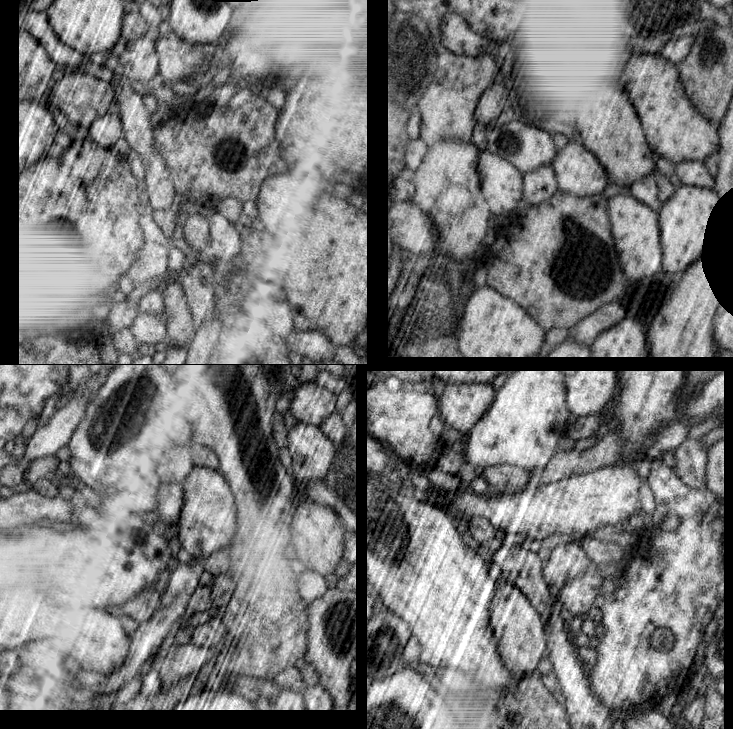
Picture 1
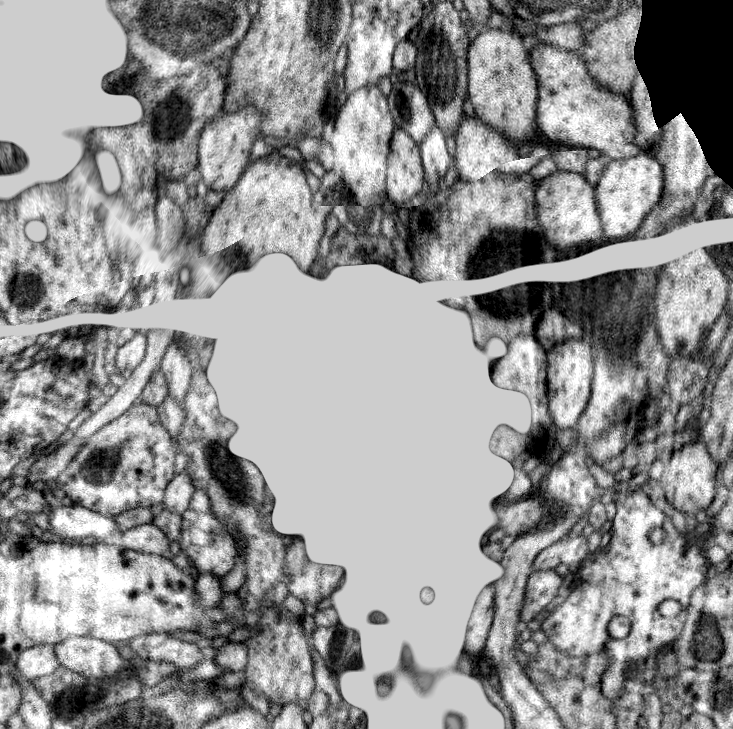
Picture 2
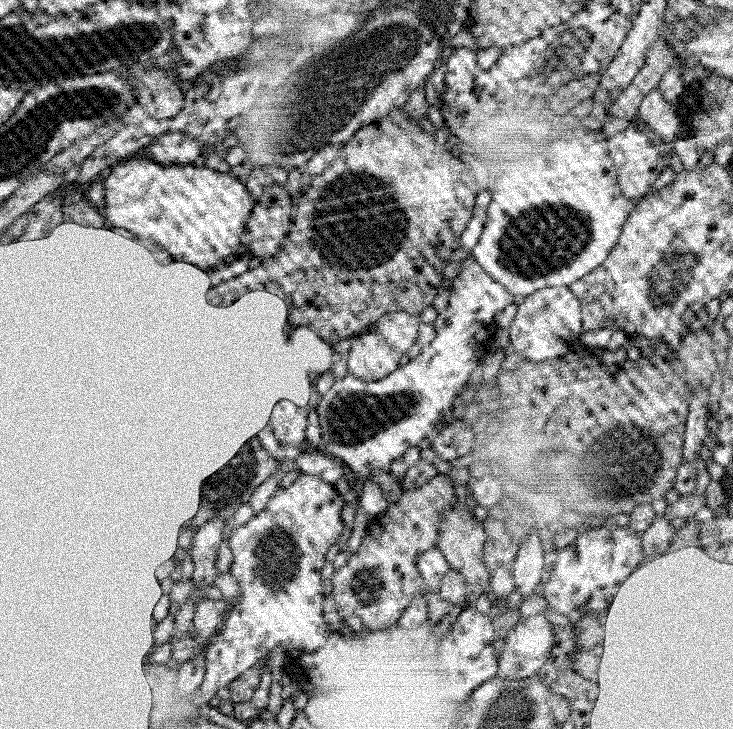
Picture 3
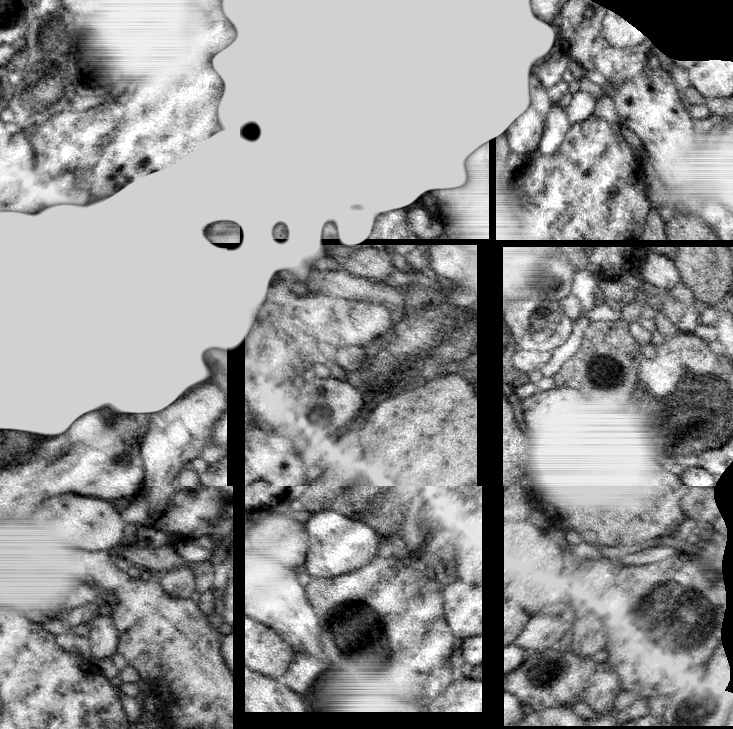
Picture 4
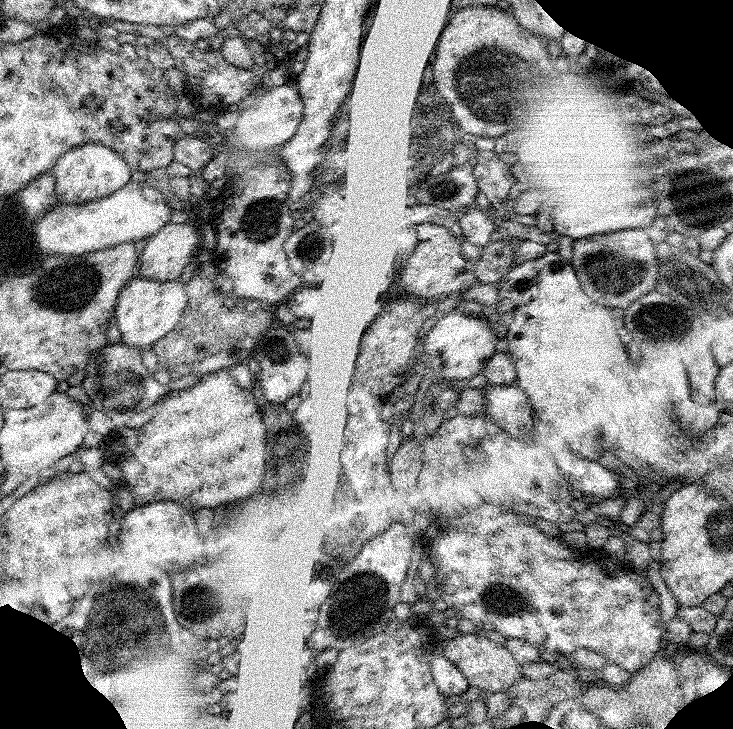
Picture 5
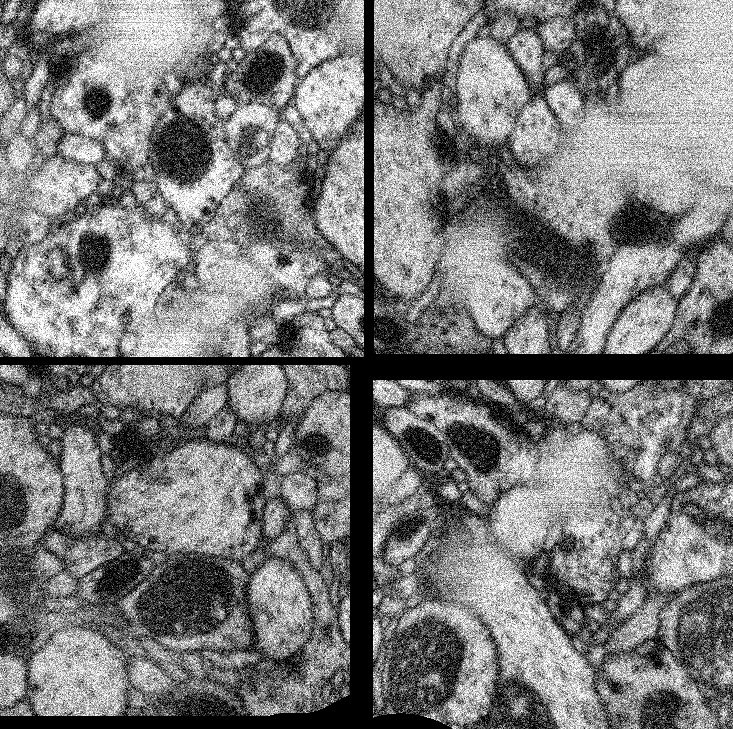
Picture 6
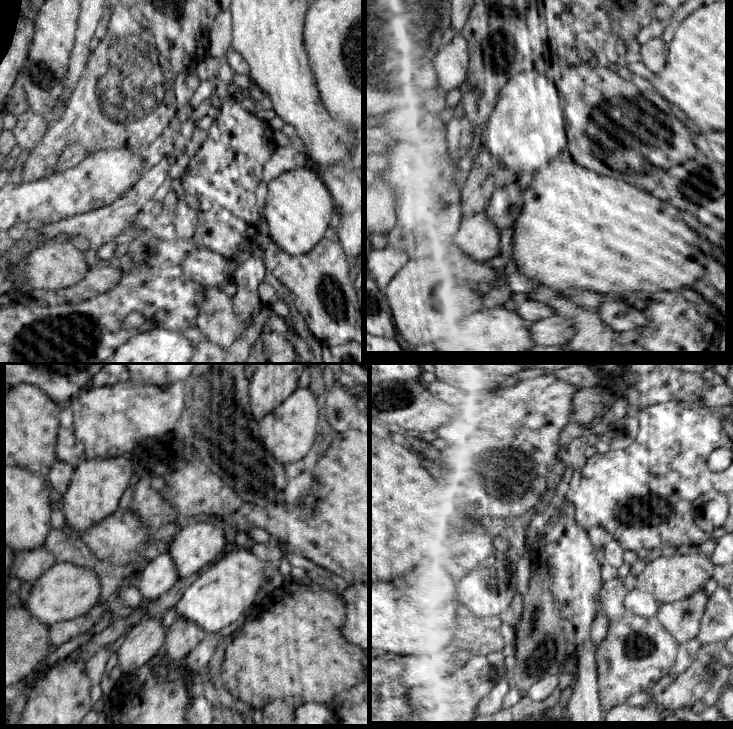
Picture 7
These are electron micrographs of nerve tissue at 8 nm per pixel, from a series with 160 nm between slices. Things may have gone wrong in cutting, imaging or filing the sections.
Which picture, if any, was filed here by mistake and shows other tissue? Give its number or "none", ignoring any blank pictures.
3

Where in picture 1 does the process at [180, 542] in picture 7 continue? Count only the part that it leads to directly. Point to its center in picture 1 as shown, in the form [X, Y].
[501, 182]

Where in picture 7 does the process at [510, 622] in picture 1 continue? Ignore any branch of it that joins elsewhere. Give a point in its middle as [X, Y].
[297, 208]

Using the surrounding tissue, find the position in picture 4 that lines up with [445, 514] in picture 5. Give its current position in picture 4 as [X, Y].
[426, 217]

